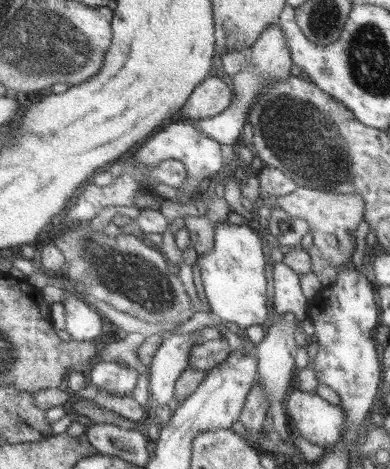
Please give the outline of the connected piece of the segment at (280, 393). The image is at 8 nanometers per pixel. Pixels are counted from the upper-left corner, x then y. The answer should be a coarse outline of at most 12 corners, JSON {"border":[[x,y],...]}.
{"border":[[292,312],[266,325],[257,344],[255,385],[283,438],[284,396],[297,371]]}

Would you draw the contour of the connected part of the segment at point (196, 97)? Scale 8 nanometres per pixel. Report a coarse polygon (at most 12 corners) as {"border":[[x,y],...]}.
{"border":[[217,75],[195,88],[181,117],[200,120],[228,110],[232,90]]}

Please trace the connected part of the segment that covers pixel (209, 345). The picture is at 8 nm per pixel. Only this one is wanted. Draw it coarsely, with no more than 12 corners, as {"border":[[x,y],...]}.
{"border":[[226,338],[191,349],[188,368],[210,372],[232,353]]}

